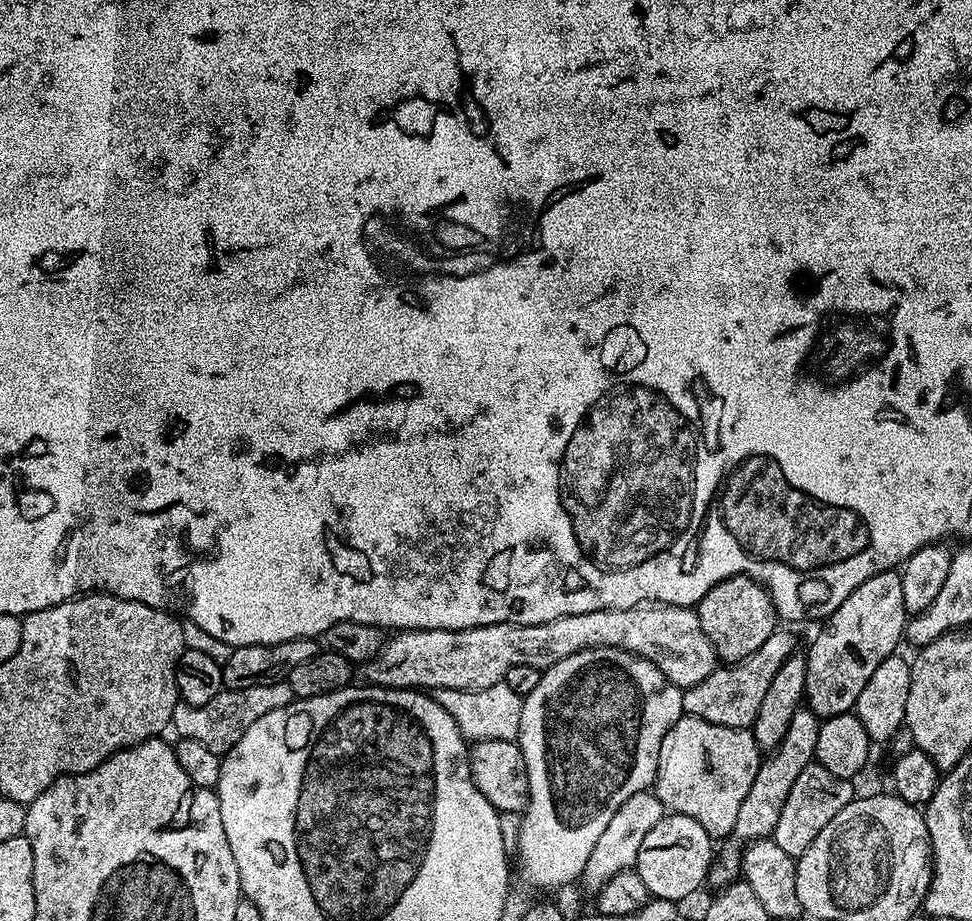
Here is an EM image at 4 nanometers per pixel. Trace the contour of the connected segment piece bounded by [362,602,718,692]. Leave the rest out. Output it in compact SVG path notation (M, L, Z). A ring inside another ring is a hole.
M649 602L630 606L629 608L611 608L610 610L594 610L586 614L570 614L550 622L541 624L491 624L481 628L466 630L400 630L396 636L387 641L380 655L363 665L362 672L369 685L381 688L411 688L413 690L486 690L490 686L501 683L510 670L510 666L534 666L541 670L562 662L562 658L570 658L570 654L578 654L587 648L621 648L624 652L633 652L635 656L646 658L671 684L677 684L683 690L702 682L717 668L716 651L710 646L710 638L706 638L706 630L702 630L702 622L698 622L695 607L683 608L677 604L658 604Z

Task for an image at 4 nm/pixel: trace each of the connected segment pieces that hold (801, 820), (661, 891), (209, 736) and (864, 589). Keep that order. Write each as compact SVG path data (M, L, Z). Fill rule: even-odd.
M818 763L808 764L791 786L789 797L782 806L778 823L770 838L778 843L783 851L794 858L799 858L807 846L810 846L810 842L818 836L823 826L826 826L839 810L844 809L852 799L855 799L856 790L853 786L851 781L839 779Z
M666 814L646 834L642 846L638 846L636 872L646 882L646 890L657 900L674 900L683 902L701 887L705 887L708 870L714 859L713 837L708 835L694 818L686 818L675 814Z
M275 680L273 684L262 686L250 686L246 690L225 690L202 706L178 702L174 706L171 727L176 728L177 737L202 742L202 746L214 750L216 756L223 757L224 753L232 749L234 742L238 742L238 738L242 738L242 734L246 734L246 730L250 730L250 726L258 722L258 718L270 714L270 710L278 710L292 703L293 699L290 686L284 680Z
M899 571L879 572L874 578L866 578L838 610L834 610L819 625L820 633L812 640L812 645L806 648L808 665L806 666L806 686L804 687L804 700L813 714L827 718L837 716L843 712L852 712L858 702L858 696L870 681L874 673L886 658L890 658L897 651L896 648L905 639L904 626L910 619L910 613L904 609L902 602L902 578Z

